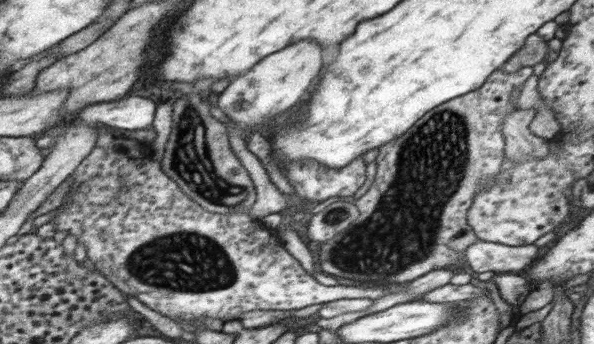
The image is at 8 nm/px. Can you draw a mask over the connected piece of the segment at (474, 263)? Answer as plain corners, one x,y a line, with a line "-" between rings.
479,240
466,248
467,269
477,276
479,273
523,273
533,265
540,249
536,244
502,245

